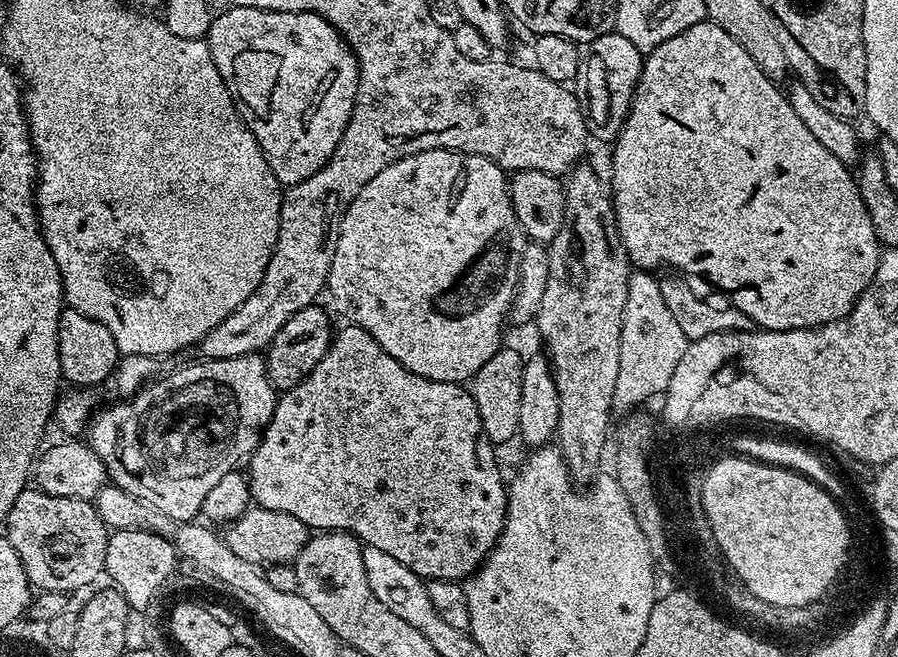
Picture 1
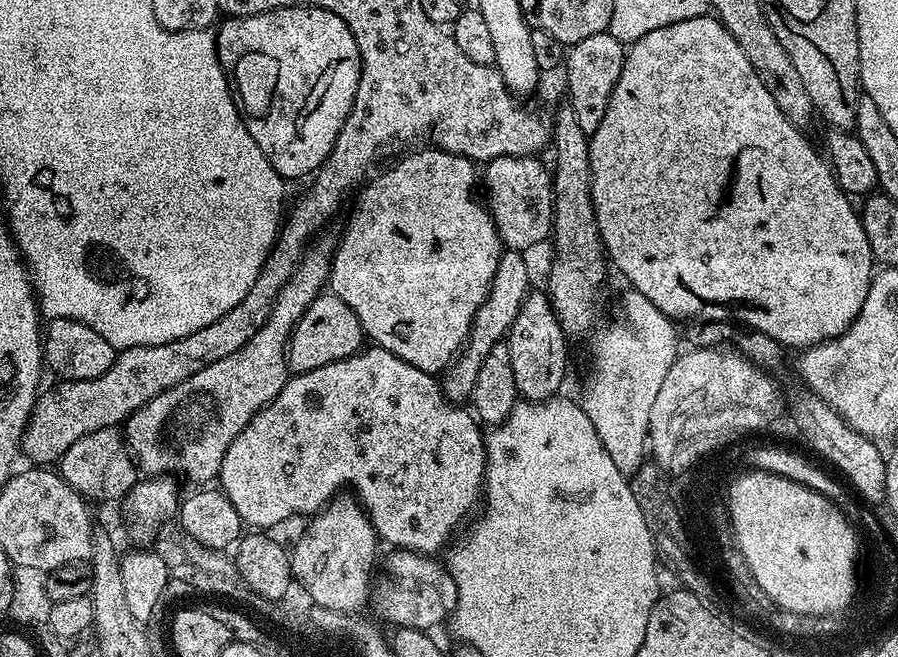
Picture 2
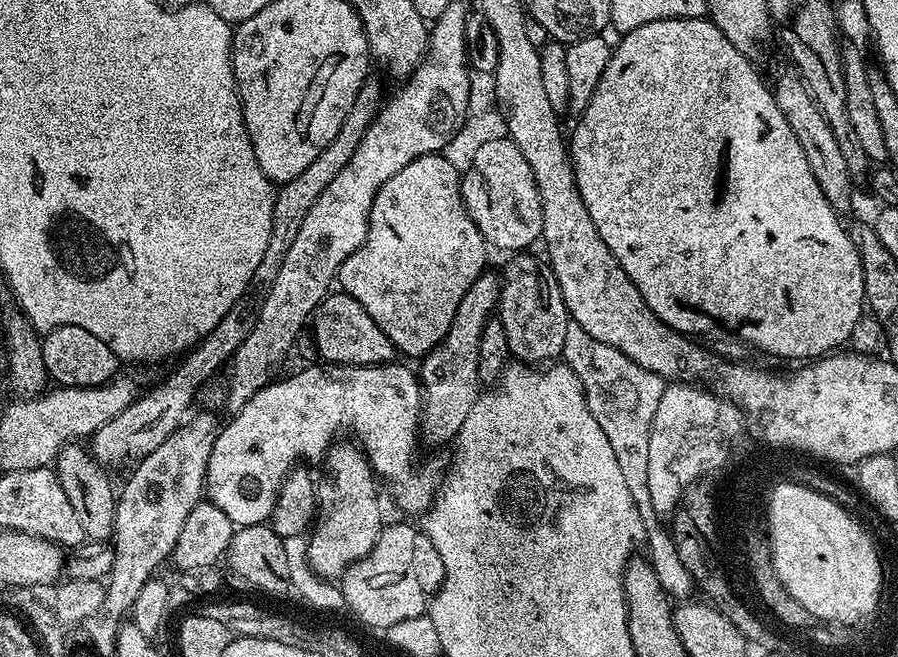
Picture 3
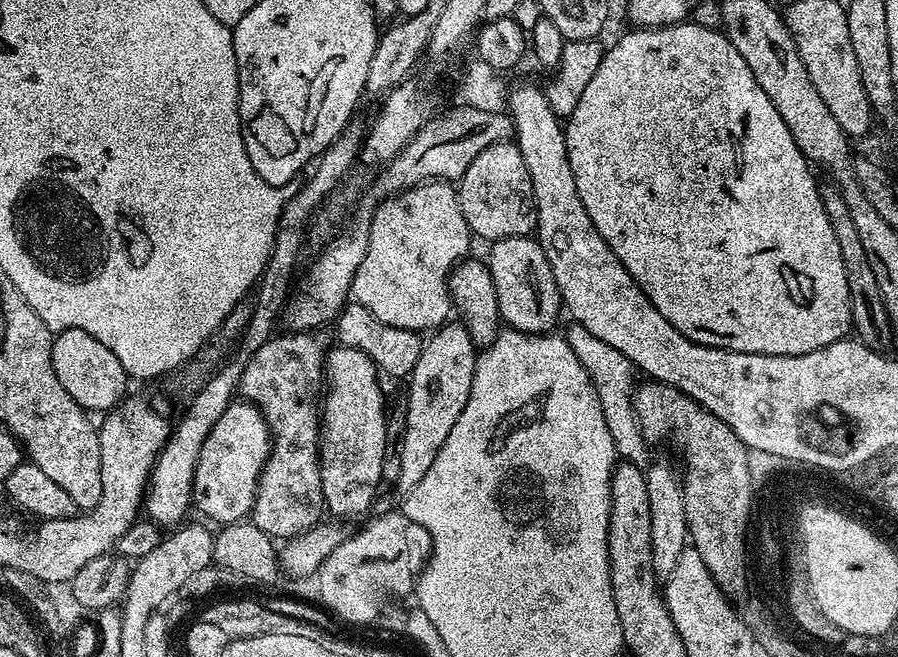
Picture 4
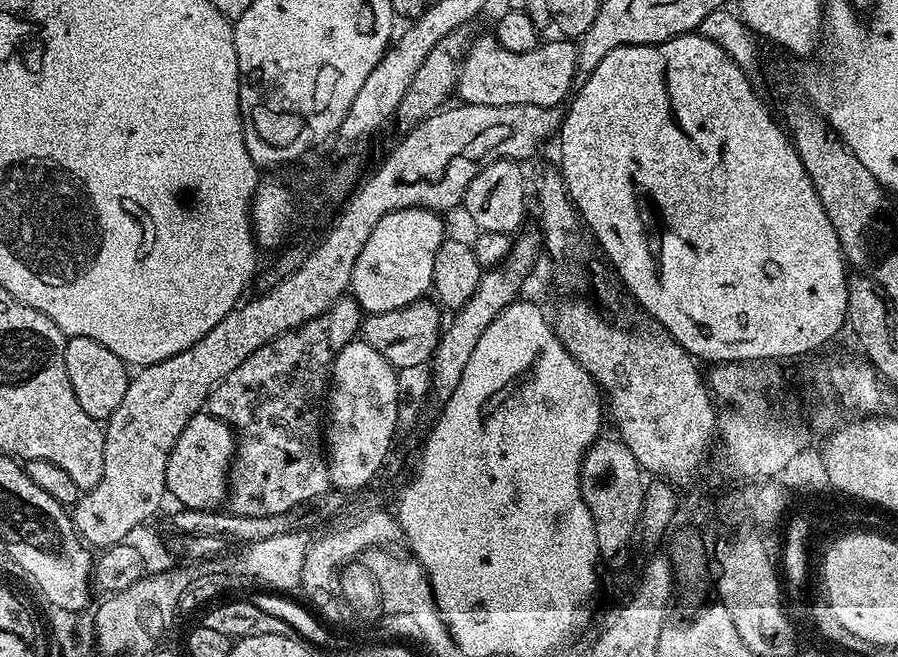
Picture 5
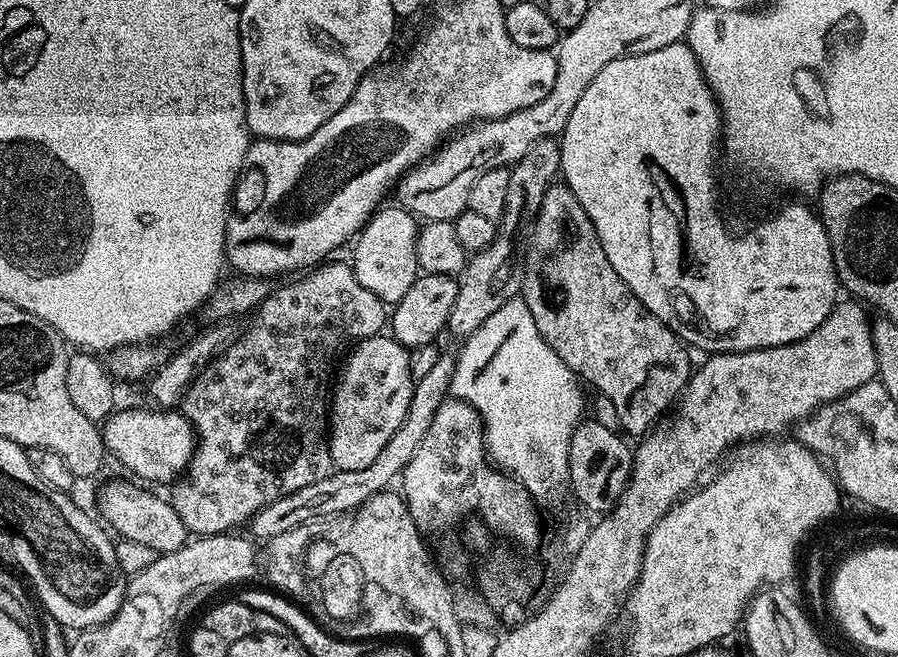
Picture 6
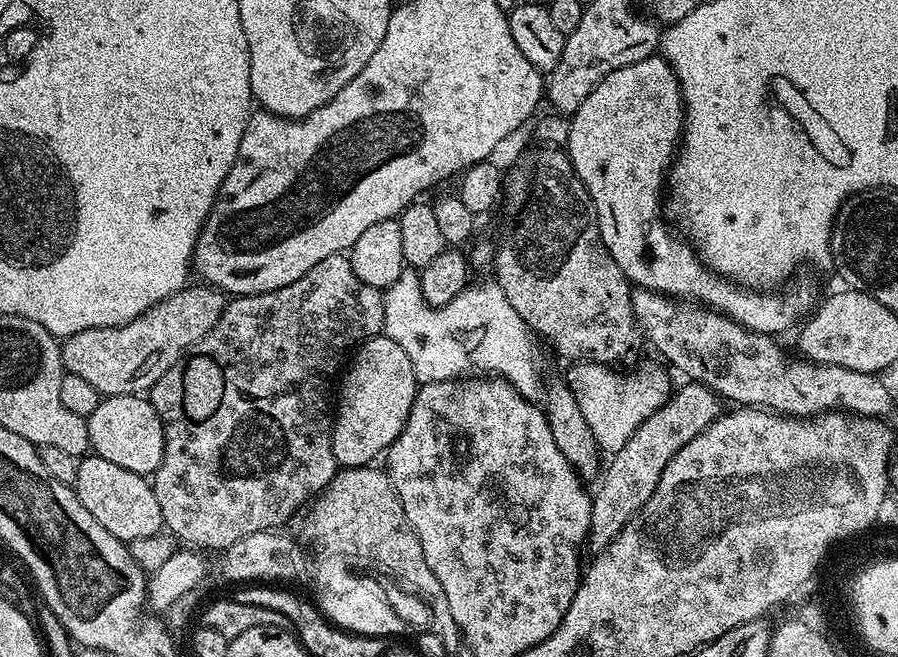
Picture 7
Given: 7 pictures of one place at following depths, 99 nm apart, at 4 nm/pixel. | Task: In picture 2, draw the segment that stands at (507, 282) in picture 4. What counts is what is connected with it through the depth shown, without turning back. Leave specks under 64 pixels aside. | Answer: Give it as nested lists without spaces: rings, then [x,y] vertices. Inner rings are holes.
[[[529,291],[518,310],[518,318],[510,326],[506,343],[510,350],[510,362],[514,365],[516,391],[525,401],[551,400],[561,391],[564,375],[568,372],[568,344],[562,326],[552,309],[547,291]]]

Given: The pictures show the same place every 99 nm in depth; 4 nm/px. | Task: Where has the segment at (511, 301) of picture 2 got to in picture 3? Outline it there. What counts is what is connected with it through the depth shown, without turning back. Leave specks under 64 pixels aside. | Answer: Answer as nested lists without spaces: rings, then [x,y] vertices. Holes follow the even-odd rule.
[[[491,270],[481,272],[479,278],[472,283],[470,290],[462,294],[462,302],[458,302],[458,310],[454,310],[454,322],[450,322],[450,330],[419,361],[418,379],[420,382],[420,431],[419,439],[428,444],[451,445],[462,430],[462,422],[466,422],[474,402],[478,402],[482,385],[478,374],[478,342],[482,342],[482,330],[493,319],[500,302],[500,286],[502,280]]]

